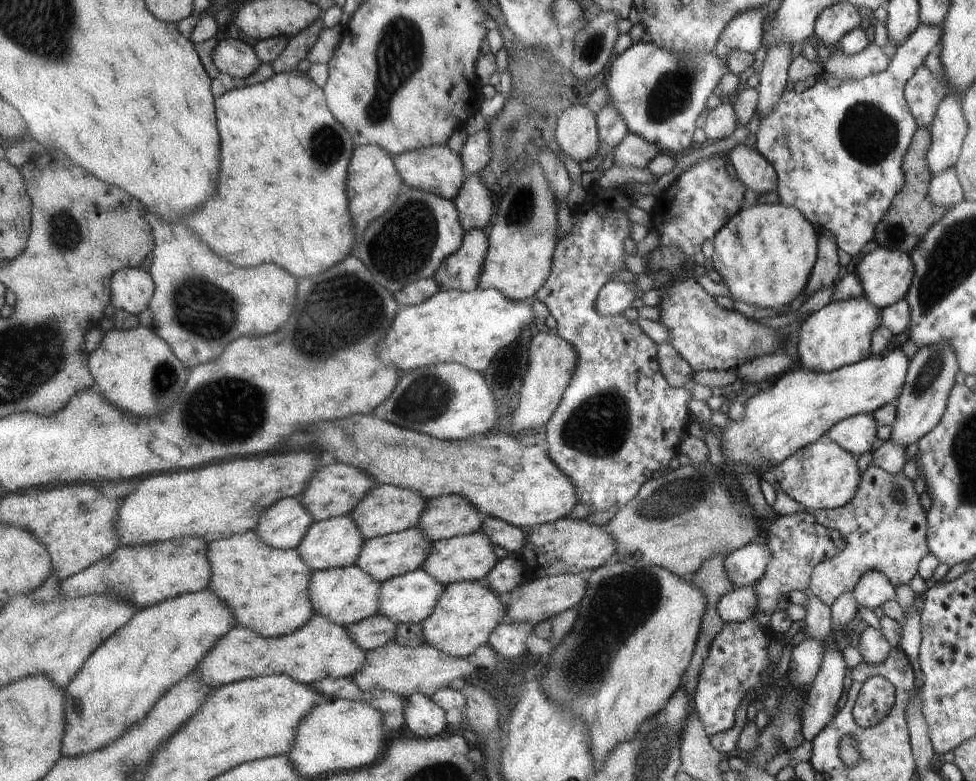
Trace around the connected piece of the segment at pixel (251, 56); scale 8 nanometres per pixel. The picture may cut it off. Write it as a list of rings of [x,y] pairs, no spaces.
[[[240,38],[220,41],[214,50],[213,60],[222,73],[235,80],[249,78],[262,63],[253,46]]]

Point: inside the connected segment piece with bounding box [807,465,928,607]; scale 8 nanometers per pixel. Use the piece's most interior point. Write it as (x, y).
(880, 531)

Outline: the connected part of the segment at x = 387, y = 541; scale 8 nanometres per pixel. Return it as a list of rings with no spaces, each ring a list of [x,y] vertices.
[[[419,528],[405,529],[398,533],[375,537],[365,541],[361,548],[360,557],[355,566],[360,566],[371,578],[383,583],[392,578],[415,572],[422,568],[429,550],[433,548],[432,541],[426,538]]]

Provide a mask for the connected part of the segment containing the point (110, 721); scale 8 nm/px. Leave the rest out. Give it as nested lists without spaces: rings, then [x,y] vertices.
[[[210,588],[201,592],[187,593],[161,602],[159,606],[145,608],[135,613],[119,632],[108,638],[85,663],[81,672],[66,688],[66,723],[62,756],[81,758],[97,750],[105,750],[117,742],[131,726],[137,726],[149,716],[157,704],[181,680],[185,680],[213,648],[220,638],[236,627],[233,611]]]

